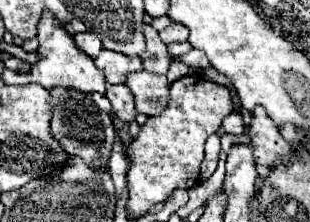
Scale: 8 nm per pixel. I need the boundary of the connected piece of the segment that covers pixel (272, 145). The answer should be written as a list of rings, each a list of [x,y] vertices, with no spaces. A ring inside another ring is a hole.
[[[255,108],[251,118],[251,142],[255,148],[255,162],[261,166],[289,164],[293,158],[291,144],[279,134],[277,126],[265,114],[265,108]]]

